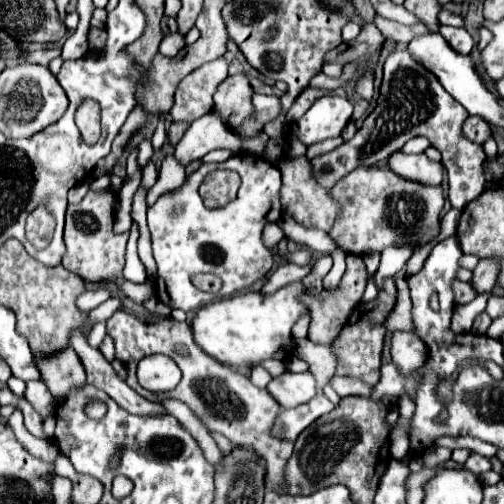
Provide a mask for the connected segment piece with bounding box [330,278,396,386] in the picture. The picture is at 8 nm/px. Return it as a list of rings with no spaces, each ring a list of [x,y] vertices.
[[[384,278],[382,292],[378,292],[378,296],[374,300],[356,304],[348,322],[342,326],[336,340],[330,344],[330,348],[338,360],[336,376],[352,376],[352,378],[358,378],[370,386],[374,386],[380,380],[380,352],[382,352],[382,342],[384,342],[384,332],[386,332],[382,322],[390,314],[394,302],[396,302],[394,280]]]

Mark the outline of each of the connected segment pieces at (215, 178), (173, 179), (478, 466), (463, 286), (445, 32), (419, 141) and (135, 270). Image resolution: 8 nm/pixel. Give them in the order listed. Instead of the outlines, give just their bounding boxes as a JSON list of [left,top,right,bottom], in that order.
[[200,170,240,208],[146,154,186,206],[464,454,492,476],[452,280,476,304],[440,26,474,54],[402,136,430,154],[124,224,146,284]]

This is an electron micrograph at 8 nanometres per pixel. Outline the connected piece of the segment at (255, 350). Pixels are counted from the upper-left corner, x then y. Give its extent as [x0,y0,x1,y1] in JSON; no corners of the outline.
[190,282,306,368]

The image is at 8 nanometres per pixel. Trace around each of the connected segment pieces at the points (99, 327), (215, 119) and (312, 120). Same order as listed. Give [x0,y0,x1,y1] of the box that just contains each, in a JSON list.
[[88,321,106,348],[176,110,268,166],[296,96,352,144]]

